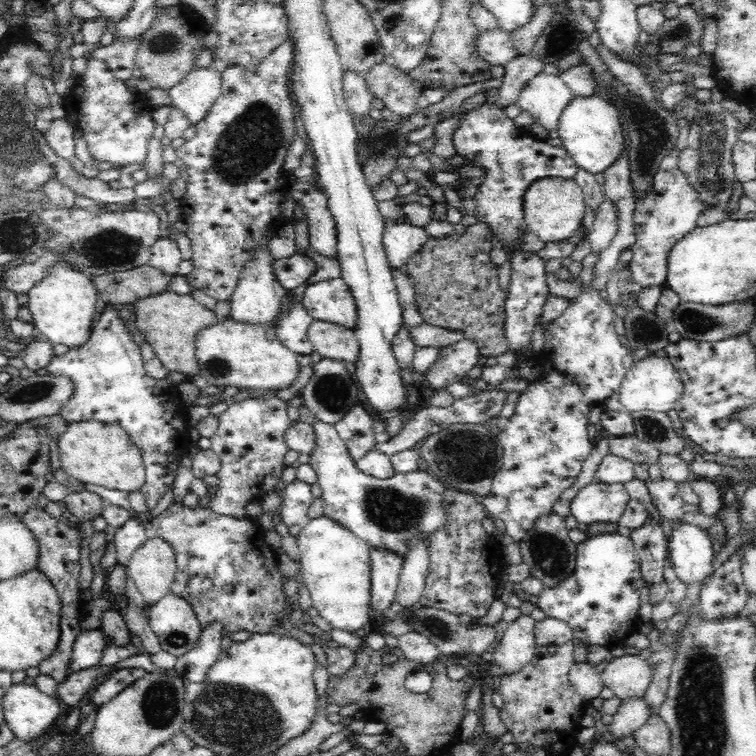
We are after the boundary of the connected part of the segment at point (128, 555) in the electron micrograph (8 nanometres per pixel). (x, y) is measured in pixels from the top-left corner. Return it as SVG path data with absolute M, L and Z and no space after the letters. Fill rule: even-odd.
M130 516L120 528L115 530L115 547L117 548L117 563L128 565L136 548L140 548L150 538L146 524Z

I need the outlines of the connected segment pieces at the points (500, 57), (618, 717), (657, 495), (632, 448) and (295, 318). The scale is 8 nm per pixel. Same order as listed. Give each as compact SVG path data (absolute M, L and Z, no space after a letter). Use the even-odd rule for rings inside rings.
M500 28L478 32L476 36L477 51L480 56L490 65L505 66L518 56L518 49L512 43L510 33Z
M645 697L624 699L623 704L613 715L614 718L612 723L607 726L607 730L612 733L614 738L632 736L651 715Z
M663 477L661 479L646 479L644 481L651 498L653 498L654 505L661 515L658 524L664 529L664 536L666 536L667 542L670 533L676 527L679 527L681 523L679 518L682 518L684 514L699 512L698 505L689 504L682 500L680 495L678 495L678 482L664 479Z
M609 436L609 453L633 463L656 464L661 452L650 440L642 440L634 436Z
M287 291L288 308L281 321L275 326L278 340L296 354L311 354L314 351L308 340L308 328L313 322L312 315L306 311L303 299L296 298L293 291Z

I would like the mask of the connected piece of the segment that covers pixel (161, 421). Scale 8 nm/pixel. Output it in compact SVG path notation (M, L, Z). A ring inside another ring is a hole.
M106 304L88 340L82 346L71 348L63 355L56 355L47 367L49 374L63 376L73 382L70 400L60 407L59 412L66 421L73 423L90 420L118 425L130 435L132 443L140 449L144 459L145 481L140 490L144 495L147 510L150 511L162 498L164 492L173 488L174 478L182 464L182 458L184 459L184 454L192 446L188 439L190 425L186 417L189 406L181 402L176 385L170 385L165 379L158 380L146 373L140 345L134 341L128 329L128 327L132 329L132 326L129 323L122 323L120 310L120 307L112 309Z

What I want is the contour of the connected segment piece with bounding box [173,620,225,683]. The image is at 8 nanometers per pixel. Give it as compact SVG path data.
M214 620L213 624L200 634L196 645L186 654L177 657L177 663L173 669L184 681L204 682L210 666L218 660L224 647L222 624Z

